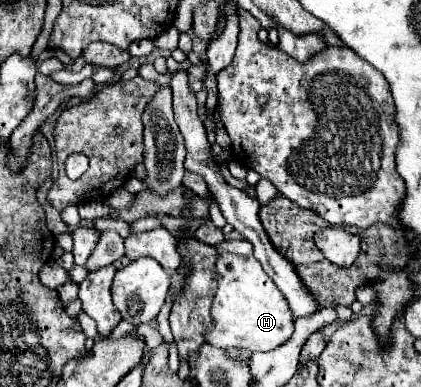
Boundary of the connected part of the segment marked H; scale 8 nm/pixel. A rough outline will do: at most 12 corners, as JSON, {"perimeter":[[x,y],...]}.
{"perimeter":[[218,254],[218,348],[270,352],[294,316],[254,256]]}

